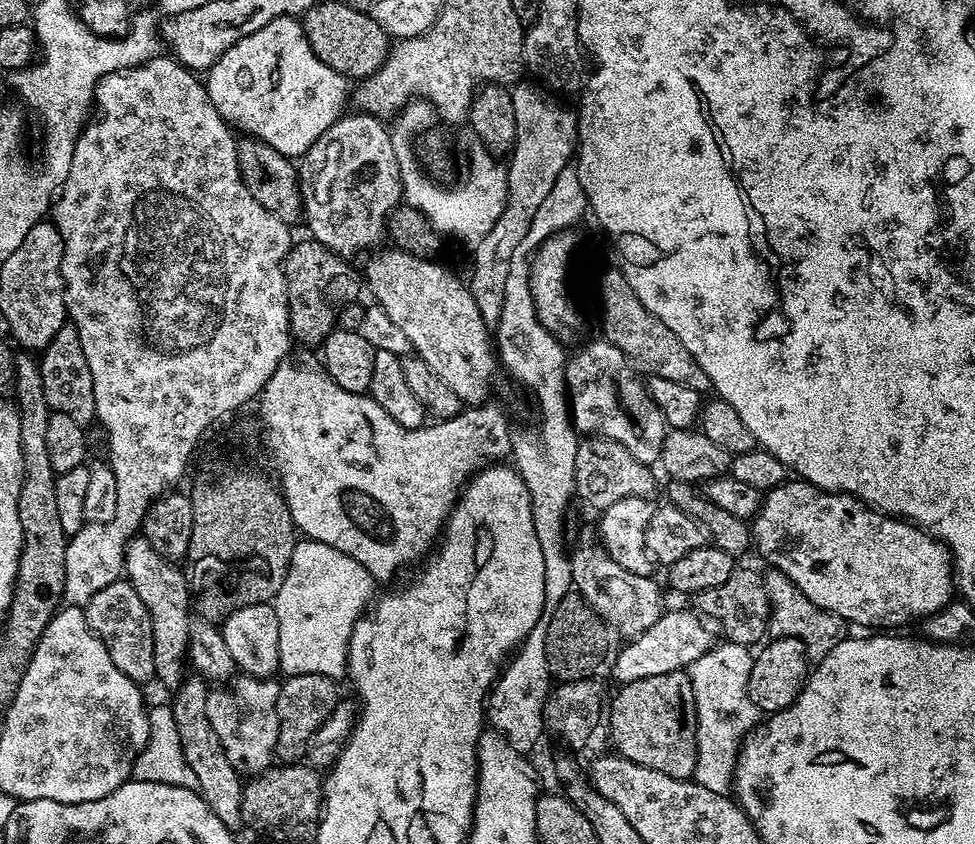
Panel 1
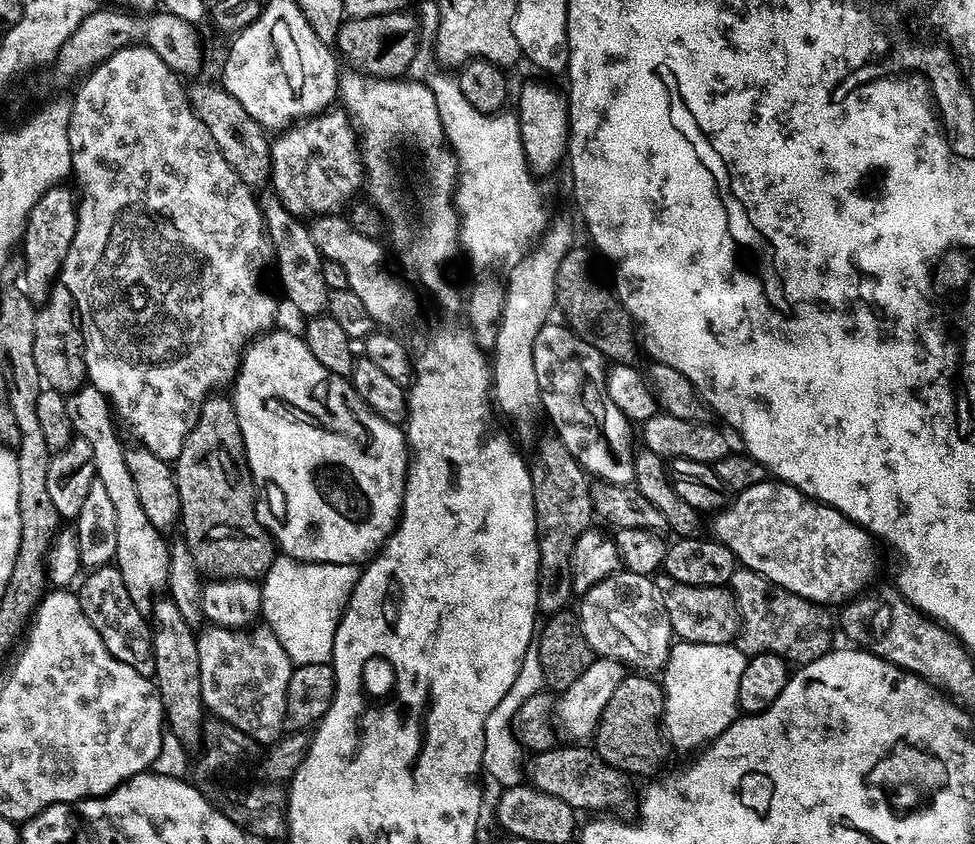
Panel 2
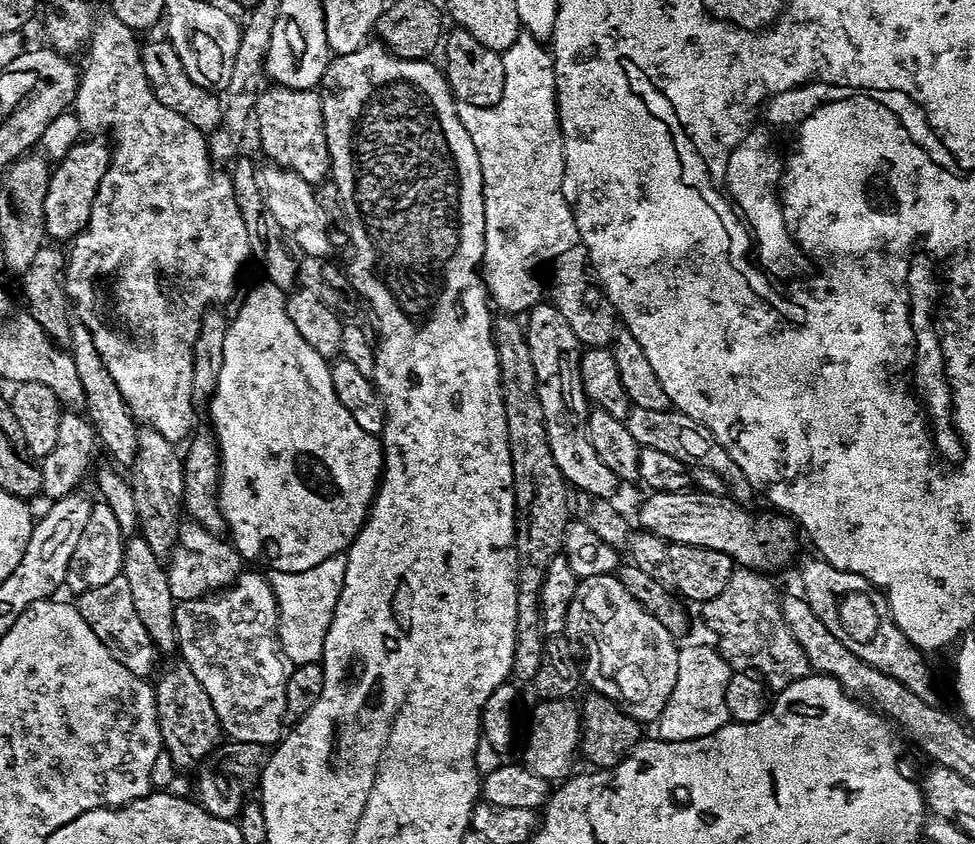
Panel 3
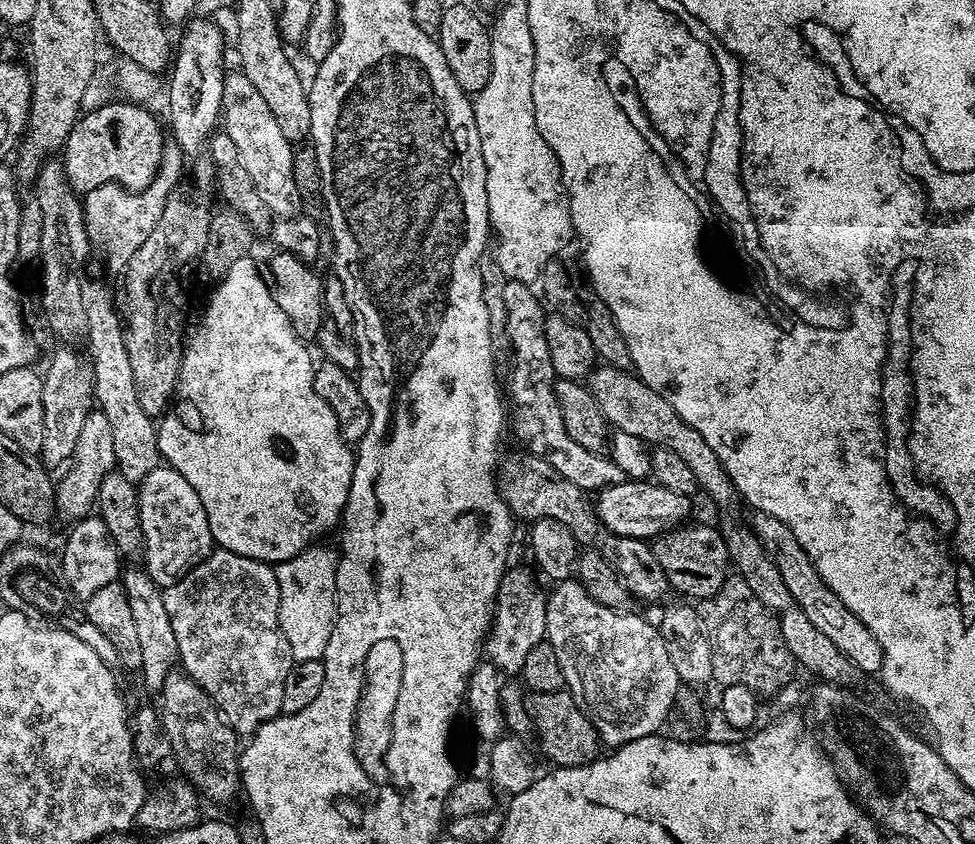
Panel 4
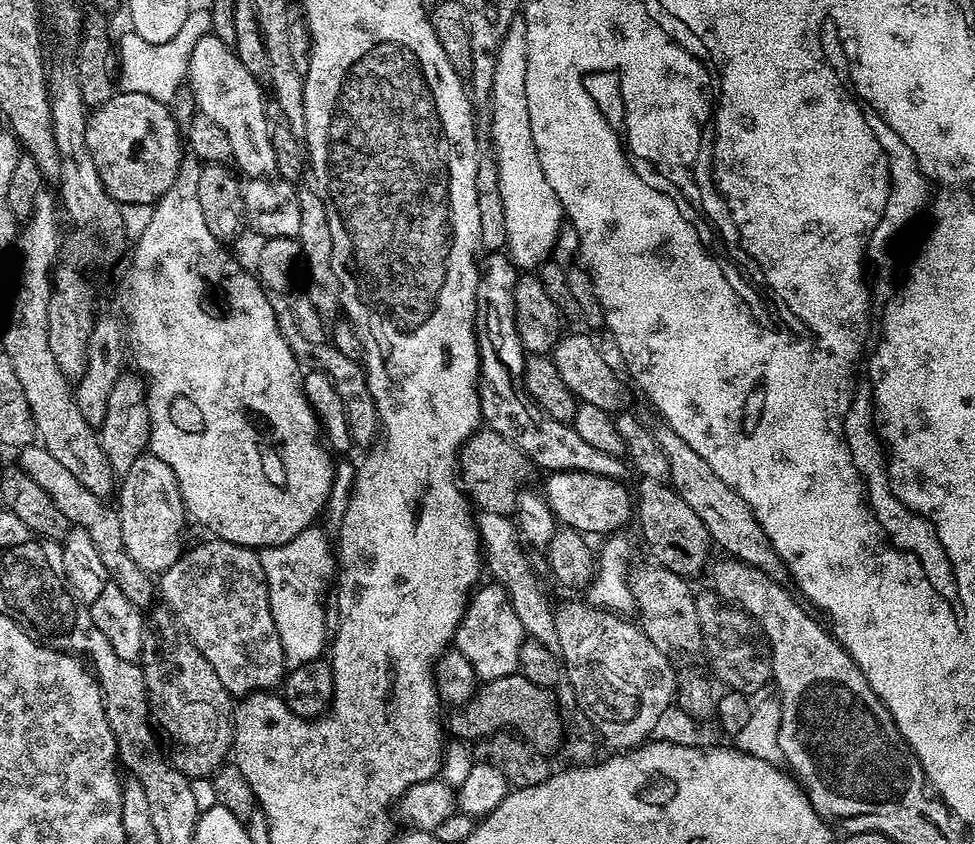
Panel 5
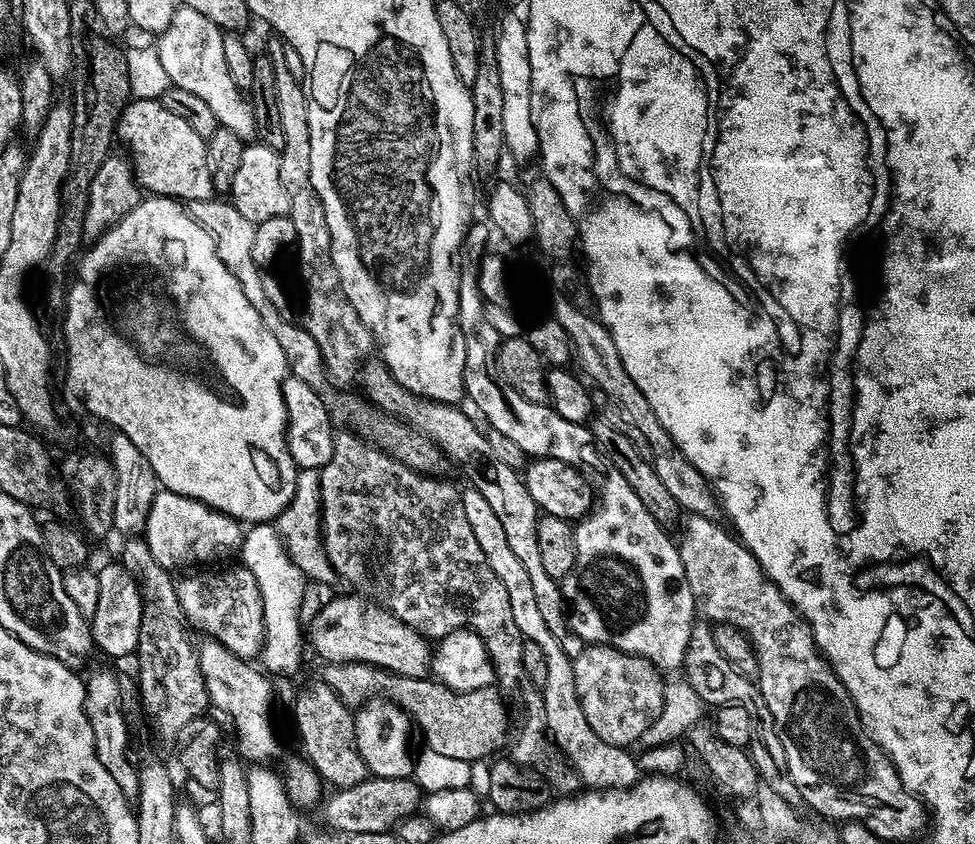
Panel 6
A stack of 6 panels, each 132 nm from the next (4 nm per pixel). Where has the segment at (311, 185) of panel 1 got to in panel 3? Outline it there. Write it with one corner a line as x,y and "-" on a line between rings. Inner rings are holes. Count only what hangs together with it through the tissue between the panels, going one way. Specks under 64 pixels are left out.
269,87
257,98
254,124
260,127
260,148
272,159
269,161
273,165
298,174
298,178
313,186
329,179
332,163
326,146
322,100
315,91
297,92
294,88

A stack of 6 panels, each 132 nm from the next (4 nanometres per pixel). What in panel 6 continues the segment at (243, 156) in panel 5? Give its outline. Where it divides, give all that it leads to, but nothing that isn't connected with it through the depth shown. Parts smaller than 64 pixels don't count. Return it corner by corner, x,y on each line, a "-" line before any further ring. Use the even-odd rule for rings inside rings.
180,6
175,9
164,32
155,37
154,49
162,69
166,70
166,74
169,75
171,87
190,90
190,94
202,98
202,102
206,102
206,106
210,106
219,127
232,130
240,140
248,142
257,135
254,114
245,93
234,82
234,78
230,78
230,70
226,67
226,50
222,50
223,41
224,32
214,22
210,22
210,18
206,18
206,14
198,14
198,10

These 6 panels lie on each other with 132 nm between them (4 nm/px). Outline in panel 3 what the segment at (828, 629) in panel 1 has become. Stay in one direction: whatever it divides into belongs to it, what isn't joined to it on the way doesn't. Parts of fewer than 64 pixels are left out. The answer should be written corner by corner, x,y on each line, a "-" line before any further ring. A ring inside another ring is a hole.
733,567
730,582
726,582
718,598
703,601
704,620
716,635
719,654
738,672
751,672
760,677
769,689
790,686
798,678
809,675
810,667
804,649
784,621
781,597
760,570

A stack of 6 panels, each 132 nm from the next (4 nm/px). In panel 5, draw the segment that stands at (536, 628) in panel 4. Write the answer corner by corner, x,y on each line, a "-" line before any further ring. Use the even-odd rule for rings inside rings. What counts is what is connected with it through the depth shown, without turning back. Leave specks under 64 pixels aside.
484,582
471,593
468,607
464,609
464,617
460,619
456,631
454,648
466,656
477,677
487,682
517,675
520,667
518,654
525,639
524,627
522,622
518,622
518,614
514,614
508,591
495,582

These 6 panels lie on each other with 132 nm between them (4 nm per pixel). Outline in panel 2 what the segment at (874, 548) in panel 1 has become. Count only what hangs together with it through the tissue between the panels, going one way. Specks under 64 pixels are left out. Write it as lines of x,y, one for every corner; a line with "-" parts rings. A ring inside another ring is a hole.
765,478
761,484
755,484
746,490
735,493
735,495
731,497
727,507
717,511
715,515
711,517
711,520
711,535
719,540
721,544
725,544
743,567
749,568
751,572
759,572
760,575
766,577
771,584
777,584
779,588
784,588
790,594
798,594
802,598
809,600
811,604
819,604
821,606
829,606
828,604
836,604
835,606
843,605
845,602
861,595
861,593
871,585
868,583
871,582
872,575
876,572
876,552
872,549
874,540
873,537
868,535
865,529
859,528
852,520
847,520
836,508
819,504
816,500
811,500
806,494
802,494
798,491
793,484
783,484
781,480
775,478

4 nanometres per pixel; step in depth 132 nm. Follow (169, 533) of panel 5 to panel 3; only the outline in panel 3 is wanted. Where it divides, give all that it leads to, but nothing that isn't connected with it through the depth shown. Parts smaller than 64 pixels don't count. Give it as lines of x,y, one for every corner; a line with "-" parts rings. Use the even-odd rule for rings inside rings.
195,522
185,523
181,527
180,539
172,548
172,555
166,564
170,594
177,602
207,596
234,583
242,568
242,556
222,537
223,535
211,532
209,528

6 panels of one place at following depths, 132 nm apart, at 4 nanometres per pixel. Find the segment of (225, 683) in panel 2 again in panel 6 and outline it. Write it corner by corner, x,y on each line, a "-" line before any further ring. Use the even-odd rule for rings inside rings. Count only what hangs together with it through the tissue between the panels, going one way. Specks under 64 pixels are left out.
243,566
224,568
221,572
196,570
185,580
177,579
178,602
184,611
187,623
207,639
217,640
221,648
240,660
255,661
263,650
264,626
262,596
254,574

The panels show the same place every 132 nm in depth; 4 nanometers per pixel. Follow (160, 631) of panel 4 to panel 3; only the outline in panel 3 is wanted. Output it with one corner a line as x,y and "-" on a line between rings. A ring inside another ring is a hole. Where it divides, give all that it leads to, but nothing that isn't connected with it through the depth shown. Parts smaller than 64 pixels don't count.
177,662
154,680
156,694
156,717
160,727
160,742
166,756
180,768
191,769
194,762
212,755
222,743
222,729
218,714
210,702
210,694
202,690
202,682
194,678
194,670
183,662
-
157,679
157,680
156,680

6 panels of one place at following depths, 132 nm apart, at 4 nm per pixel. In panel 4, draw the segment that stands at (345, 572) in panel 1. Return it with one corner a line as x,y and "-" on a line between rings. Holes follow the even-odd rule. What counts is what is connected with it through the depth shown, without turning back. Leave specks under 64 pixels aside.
309,546
294,558
282,560
275,565
278,586
284,584
284,623
280,625
282,634
286,634
286,642
290,642
293,661
300,656
313,656
315,660
323,660
336,621
336,570
338,556
328,548

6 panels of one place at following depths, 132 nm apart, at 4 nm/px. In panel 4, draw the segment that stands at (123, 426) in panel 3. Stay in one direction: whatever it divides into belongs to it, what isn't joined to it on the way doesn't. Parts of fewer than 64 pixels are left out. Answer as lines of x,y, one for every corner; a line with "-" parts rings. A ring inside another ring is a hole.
49,158
44,161
40,172
35,178
34,199
38,202
38,210
42,210
42,243
39,246
40,258
38,264
42,274
40,288
42,294
40,302
49,328
61,339
64,344
75,344
74,342
87,339
89,323
86,319
86,308
81,299
80,268
83,266
88,254
92,252
91,241
88,239
88,231
84,226
84,205
81,197
68,184
66,170
59,159

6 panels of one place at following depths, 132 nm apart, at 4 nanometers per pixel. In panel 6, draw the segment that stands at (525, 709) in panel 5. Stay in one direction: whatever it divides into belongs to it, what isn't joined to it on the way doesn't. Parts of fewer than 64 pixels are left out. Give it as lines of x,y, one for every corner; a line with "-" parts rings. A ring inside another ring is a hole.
325,663
322,679
325,684
342,698
342,702
349,706
359,706
368,703
370,698
387,698
396,704
408,715
413,725
420,727
424,735
424,744
430,750
439,754
446,754
447,757
458,758
469,762
476,762
483,756
491,754
494,748
505,745
506,737
510,732
510,712
506,707
506,701
495,687
483,688
482,690
470,690
469,692
455,692
445,684
441,684
435,678
424,679
393,675
384,668
377,668
374,665
362,663
334,664

